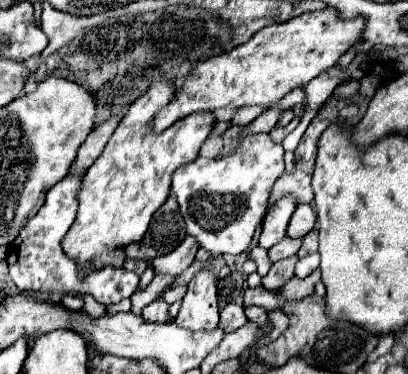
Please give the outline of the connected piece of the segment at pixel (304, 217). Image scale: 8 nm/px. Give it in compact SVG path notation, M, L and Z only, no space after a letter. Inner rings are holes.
M300 204L296 206L286 234L290 238L304 238L316 224L316 212L310 208L310 204Z

